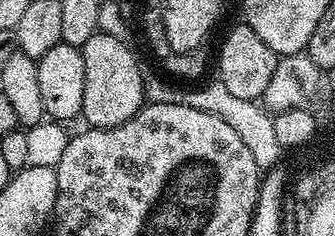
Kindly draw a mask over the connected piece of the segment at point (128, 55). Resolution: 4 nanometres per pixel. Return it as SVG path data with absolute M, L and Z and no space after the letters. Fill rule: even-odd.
M98 31L81 46L84 58L84 102L81 119L92 128L115 128L132 118L144 106L142 68L121 35Z

